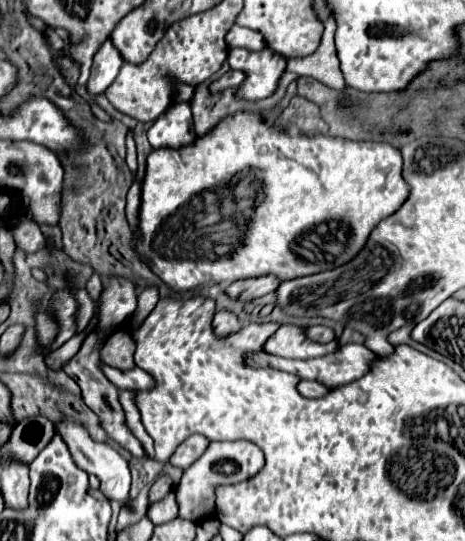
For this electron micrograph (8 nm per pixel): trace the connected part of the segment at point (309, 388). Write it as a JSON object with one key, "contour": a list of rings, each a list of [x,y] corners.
{"contour":[[[301,381],[299,385],[297,385],[297,391],[303,395],[303,397],[323,397],[329,389],[327,387],[323,387],[323,385],[319,385],[317,381]]]}

